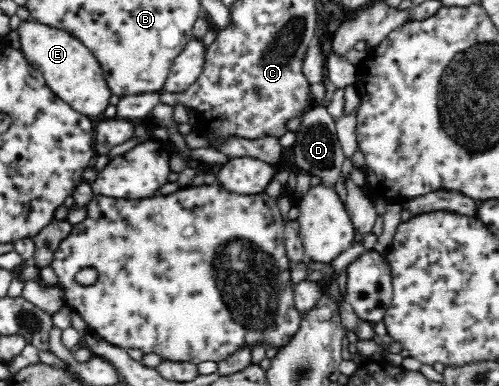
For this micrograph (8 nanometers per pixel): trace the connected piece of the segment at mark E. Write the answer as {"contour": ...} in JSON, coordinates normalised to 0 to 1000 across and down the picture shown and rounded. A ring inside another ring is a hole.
{"contour":[[[62,44],[42,54],[32,78],[42,114],[38,132],[62,174],[84,189],[96,225],[110,244],[158,293],[180,303],[208,293],[222,238],[206,202],[198,155],[158,101],[122,70],[94,67]]]}

